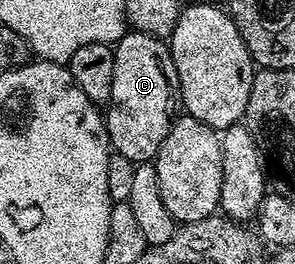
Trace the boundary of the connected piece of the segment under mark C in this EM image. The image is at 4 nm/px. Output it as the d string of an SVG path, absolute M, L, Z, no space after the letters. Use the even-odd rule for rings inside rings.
M133 30L125 31L124 37L114 45L112 99L106 105L106 127L114 151L130 158L135 165L155 161L162 142L166 142L166 134L170 134L172 125L177 119L180 103L180 83L171 47L156 36L148 36L146 33Z

